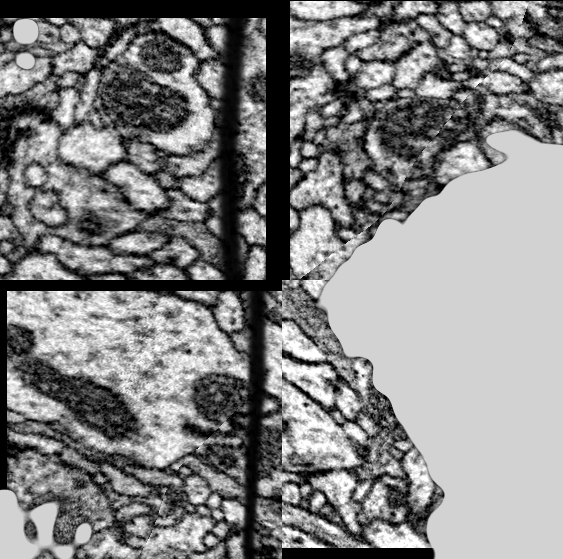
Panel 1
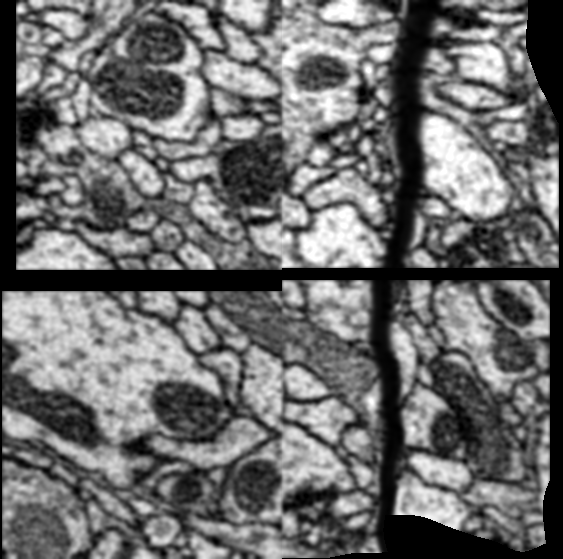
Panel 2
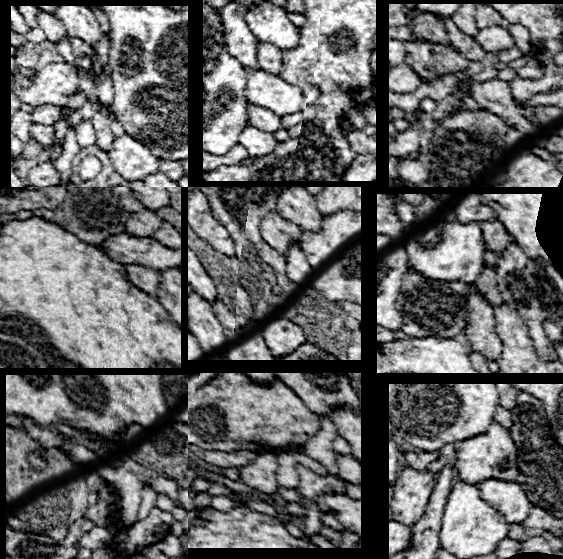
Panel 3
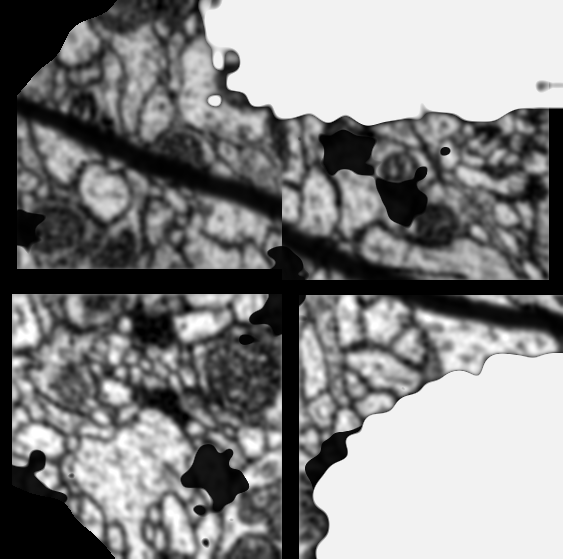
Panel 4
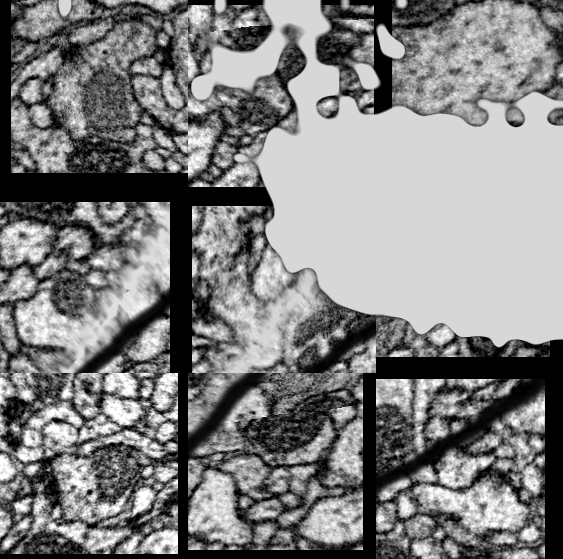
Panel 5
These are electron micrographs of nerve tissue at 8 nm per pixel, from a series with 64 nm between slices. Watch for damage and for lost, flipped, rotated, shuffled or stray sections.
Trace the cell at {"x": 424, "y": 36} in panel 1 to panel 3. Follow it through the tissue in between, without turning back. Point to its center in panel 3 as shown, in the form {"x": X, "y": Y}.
{"x": 428, "y": 59}

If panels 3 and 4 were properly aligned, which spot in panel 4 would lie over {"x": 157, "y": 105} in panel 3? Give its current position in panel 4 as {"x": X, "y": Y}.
{"x": 313, "y": 529}

